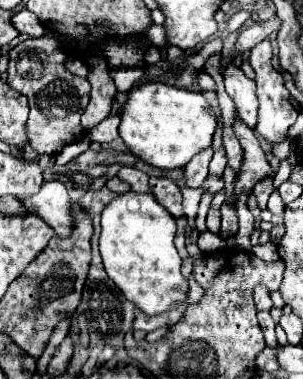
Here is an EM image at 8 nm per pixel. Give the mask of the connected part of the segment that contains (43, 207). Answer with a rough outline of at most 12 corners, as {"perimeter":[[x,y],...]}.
{"perimeter":[[45,181],[25,201],[59,237],[71,235],[71,199],[61,181]]}

